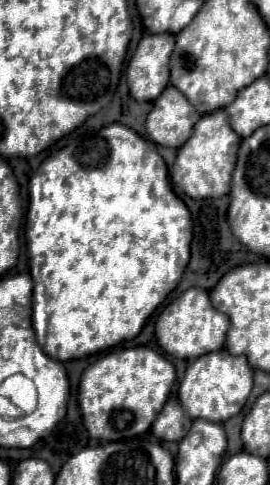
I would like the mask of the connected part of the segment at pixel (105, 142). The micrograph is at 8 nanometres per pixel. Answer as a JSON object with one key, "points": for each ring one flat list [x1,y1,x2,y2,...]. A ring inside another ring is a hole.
{"points":[[110,124,96,132,92,138,80,138,66,148,62,148,56,156,46,158,38,172,32,176,28,184,30,206,26,214,26,242,30,256,30,275,33,280,32,323,36,339,44,352,60,362,86,358,100,350,112,348,124,340,134,340,146,320,156,312,156,308,166,300,166,296,178,286,186,264,190,260,190,242,192,242,192,218,186,204,174,194,164,158,152,148,148,140,138,136,132,128,124,124]]}

